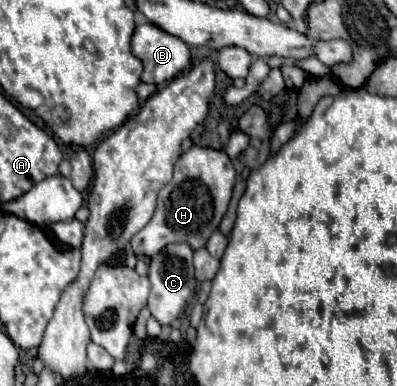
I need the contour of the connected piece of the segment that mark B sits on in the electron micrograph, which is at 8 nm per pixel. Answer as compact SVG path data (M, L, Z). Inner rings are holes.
M144 23L144 25L136 27L136 31L132 35L132 53L142 61L142 67L144 67L140 81L152 83L152 85L170 83L176 75L186 71L190 65L190 47L182 39L162 31L160 27L156 27L152 23Z

